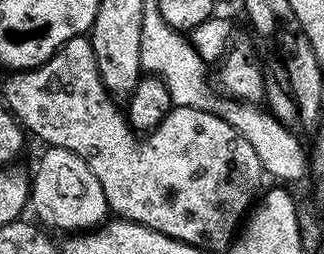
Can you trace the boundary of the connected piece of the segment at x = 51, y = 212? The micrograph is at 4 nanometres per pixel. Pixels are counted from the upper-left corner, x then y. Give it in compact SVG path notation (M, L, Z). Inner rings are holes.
M49 145L43 150L30 180L29 205L37 216L35 219L47 229L65 232L81 232L99 227L107 219L110 209L102 186L91 173L90 166L78 154L62 147Z

